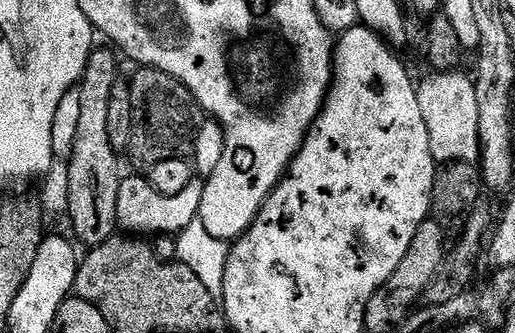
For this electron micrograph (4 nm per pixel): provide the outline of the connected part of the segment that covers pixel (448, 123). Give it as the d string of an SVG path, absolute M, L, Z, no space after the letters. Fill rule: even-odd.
M435 71L417 85L421 103L421 119L429 131L431 150L436 162L480 160L479 151L479 108L475 82L470 76L462 77L459 71Z

